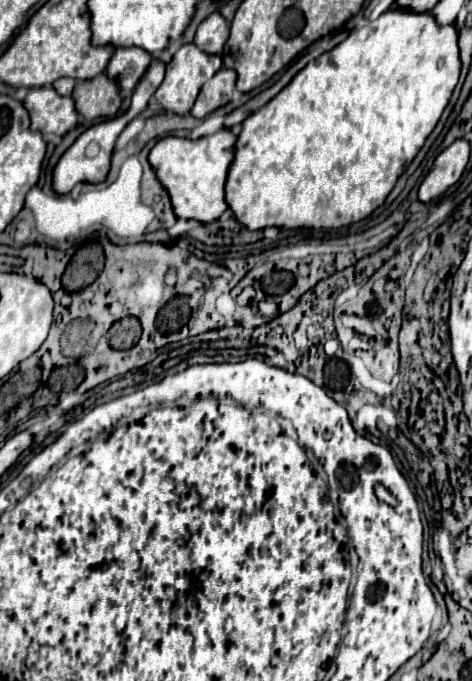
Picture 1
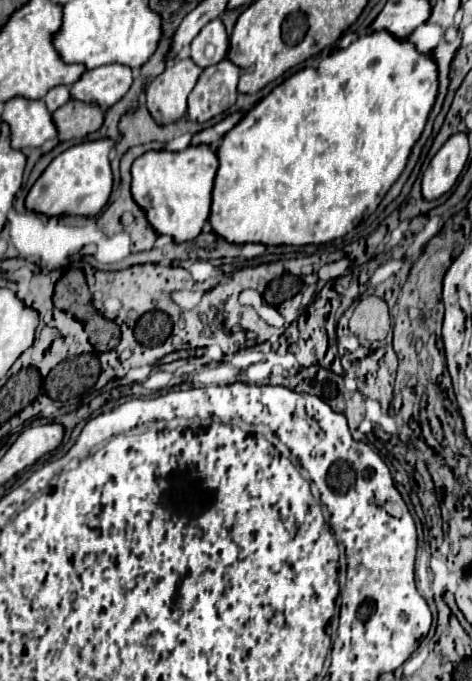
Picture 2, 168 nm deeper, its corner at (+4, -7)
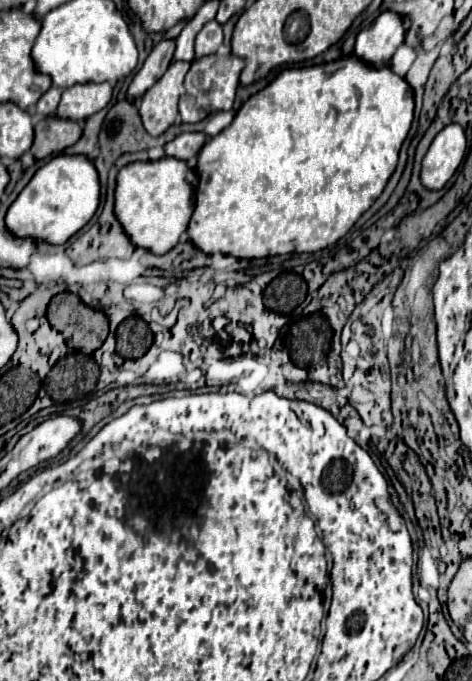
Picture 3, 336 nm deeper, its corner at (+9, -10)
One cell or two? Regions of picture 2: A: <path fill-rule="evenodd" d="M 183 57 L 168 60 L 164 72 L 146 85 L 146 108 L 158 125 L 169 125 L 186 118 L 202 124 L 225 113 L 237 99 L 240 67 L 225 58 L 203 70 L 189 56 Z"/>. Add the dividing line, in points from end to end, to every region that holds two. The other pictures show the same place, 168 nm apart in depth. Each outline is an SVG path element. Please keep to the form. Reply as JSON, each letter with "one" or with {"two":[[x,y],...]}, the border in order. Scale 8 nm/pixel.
{"A":{"two":[[202,69],[195,85],[187,96],[186,117]]}}

